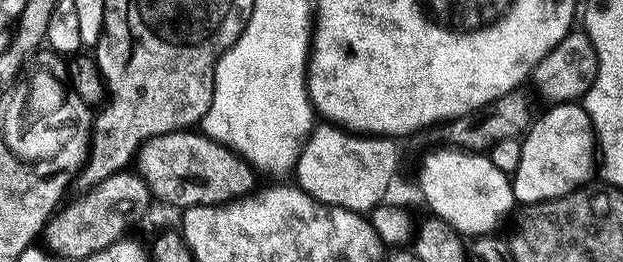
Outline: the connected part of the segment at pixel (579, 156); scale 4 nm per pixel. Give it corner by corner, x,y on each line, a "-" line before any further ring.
569,102
554,104
533,119
522,140
522,162
518,162
518,170
511,177
512,193
521,205
537,204
543,200
553,200
571,192
583,189
584,184
592,176
592,171
598,168
598,139
596,129
592,127
592,119
583,103

